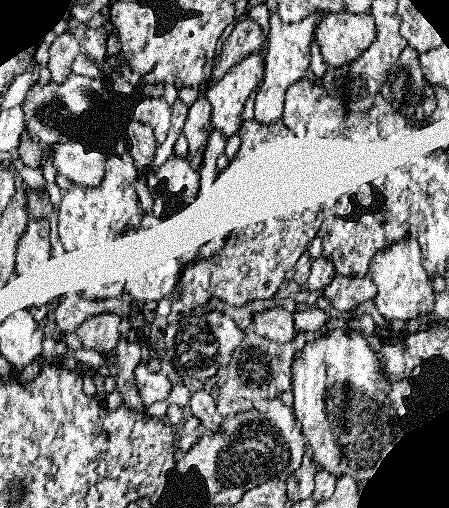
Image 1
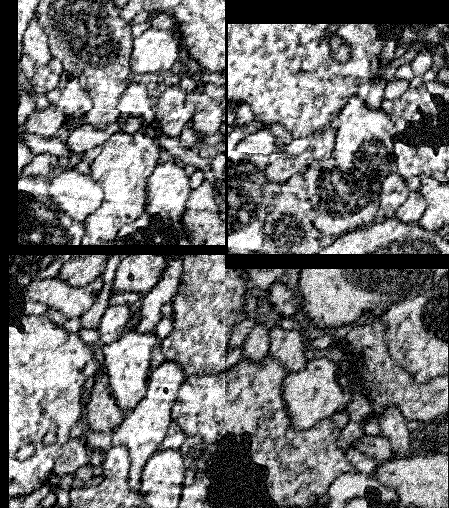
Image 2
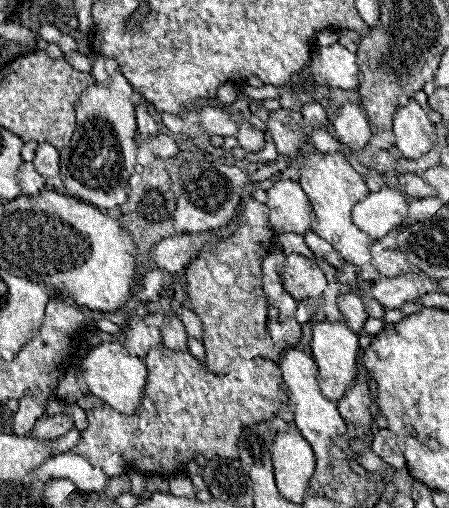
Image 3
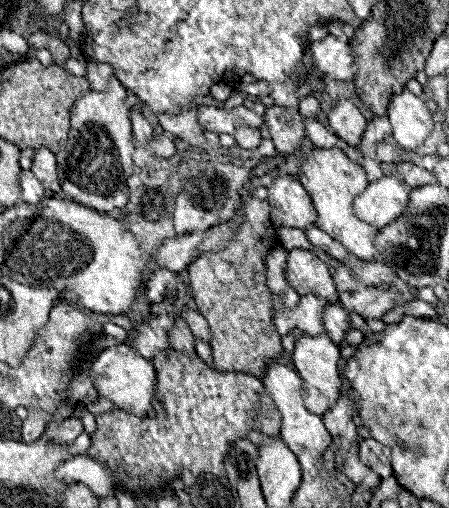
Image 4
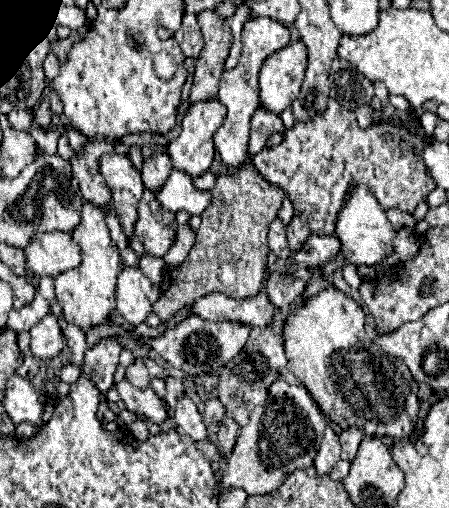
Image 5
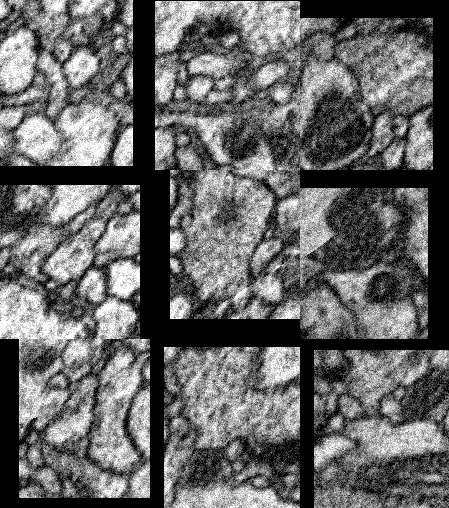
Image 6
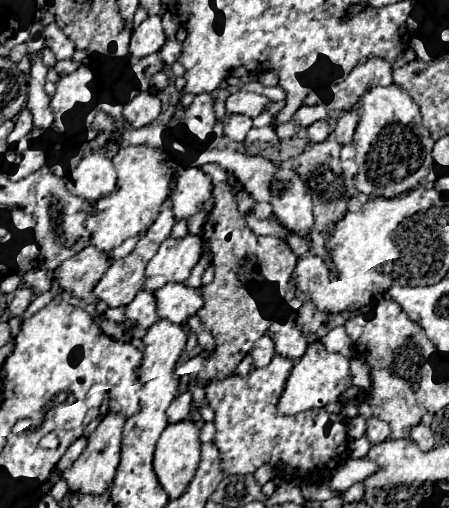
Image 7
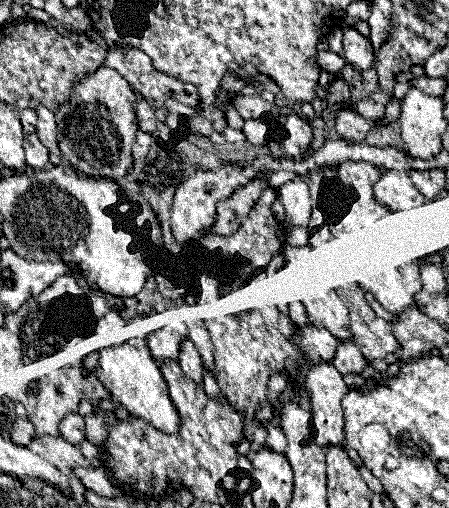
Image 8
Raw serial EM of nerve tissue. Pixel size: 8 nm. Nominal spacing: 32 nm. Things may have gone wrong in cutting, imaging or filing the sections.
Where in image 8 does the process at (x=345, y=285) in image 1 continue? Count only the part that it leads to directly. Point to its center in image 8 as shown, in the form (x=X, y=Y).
(x=164, y=342)

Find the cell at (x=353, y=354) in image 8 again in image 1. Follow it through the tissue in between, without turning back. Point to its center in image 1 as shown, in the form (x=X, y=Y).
(x=197, y=126)

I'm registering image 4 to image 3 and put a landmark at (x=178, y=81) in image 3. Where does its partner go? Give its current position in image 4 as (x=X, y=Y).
(x=171, y=81)

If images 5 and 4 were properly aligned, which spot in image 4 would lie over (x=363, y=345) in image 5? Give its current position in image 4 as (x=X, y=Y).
(x=71, y=279)

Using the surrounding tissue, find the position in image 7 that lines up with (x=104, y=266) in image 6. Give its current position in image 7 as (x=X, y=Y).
(x=156, y=289)

